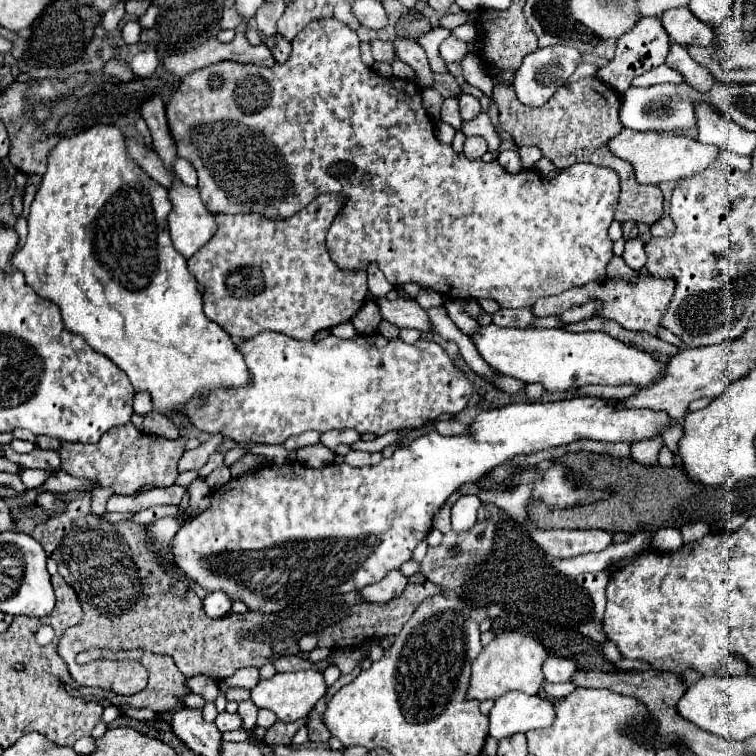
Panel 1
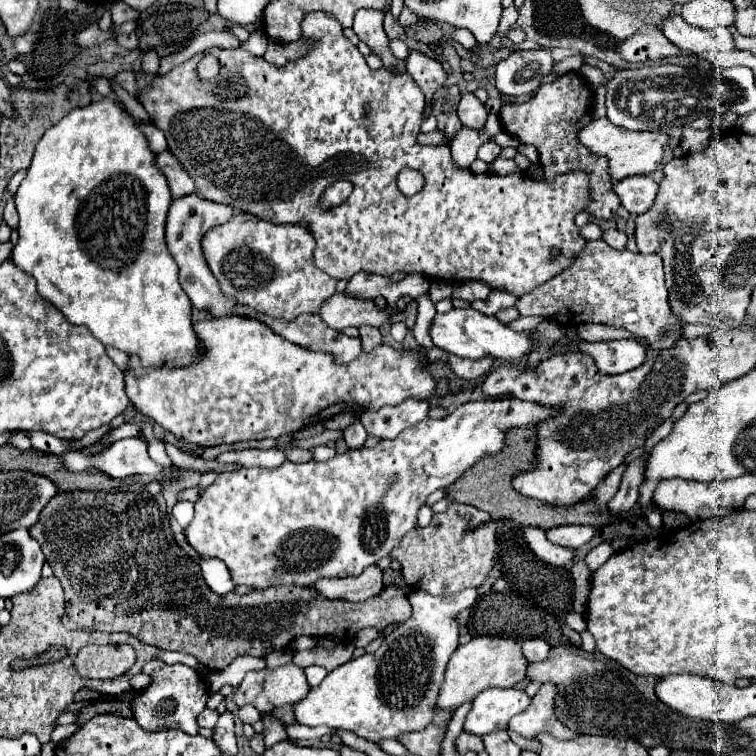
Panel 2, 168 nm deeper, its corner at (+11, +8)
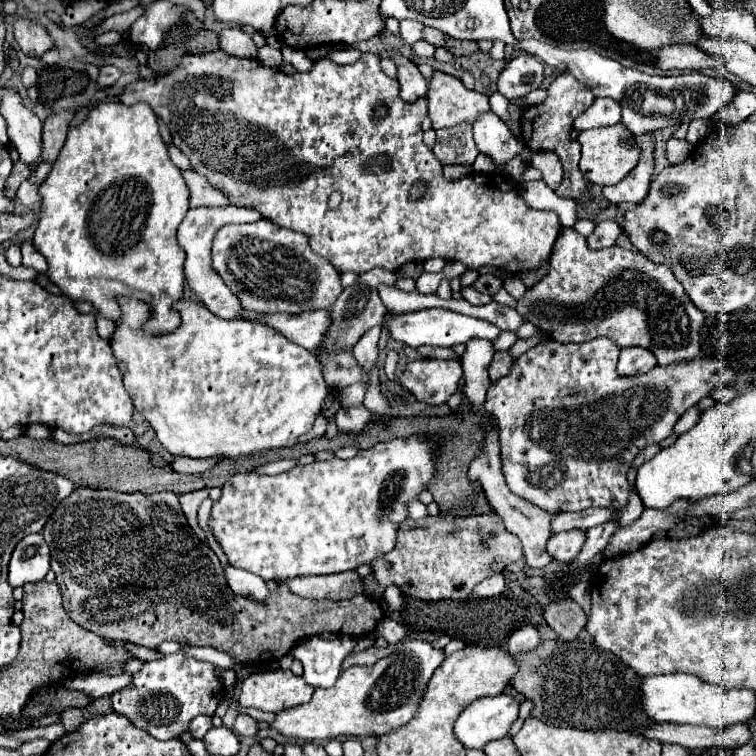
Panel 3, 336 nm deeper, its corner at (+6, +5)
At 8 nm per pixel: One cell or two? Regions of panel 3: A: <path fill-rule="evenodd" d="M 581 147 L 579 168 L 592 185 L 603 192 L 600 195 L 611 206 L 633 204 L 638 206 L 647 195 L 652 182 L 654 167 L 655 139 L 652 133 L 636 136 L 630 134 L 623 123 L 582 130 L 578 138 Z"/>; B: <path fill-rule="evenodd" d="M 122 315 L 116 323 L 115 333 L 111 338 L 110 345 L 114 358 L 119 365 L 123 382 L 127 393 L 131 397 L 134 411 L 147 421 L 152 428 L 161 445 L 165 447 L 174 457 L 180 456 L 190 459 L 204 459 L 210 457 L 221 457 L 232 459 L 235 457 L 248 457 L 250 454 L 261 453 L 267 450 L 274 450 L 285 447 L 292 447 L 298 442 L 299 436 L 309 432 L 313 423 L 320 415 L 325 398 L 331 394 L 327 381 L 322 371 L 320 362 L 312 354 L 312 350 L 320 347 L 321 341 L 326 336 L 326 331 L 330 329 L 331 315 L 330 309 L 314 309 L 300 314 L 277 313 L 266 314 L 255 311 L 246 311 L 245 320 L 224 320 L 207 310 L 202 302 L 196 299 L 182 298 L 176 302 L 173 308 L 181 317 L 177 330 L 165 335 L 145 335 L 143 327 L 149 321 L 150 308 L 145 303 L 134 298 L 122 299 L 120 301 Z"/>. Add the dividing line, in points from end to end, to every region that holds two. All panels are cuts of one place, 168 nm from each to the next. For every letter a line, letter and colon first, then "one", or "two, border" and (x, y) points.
A: two, border (636, 137), (635, 143), (641, 151), (638, 162), (618, 182), (597, 188)
B: two, border (246, 319), (257, 320), (266, 324), (290, 341), (311, 351)

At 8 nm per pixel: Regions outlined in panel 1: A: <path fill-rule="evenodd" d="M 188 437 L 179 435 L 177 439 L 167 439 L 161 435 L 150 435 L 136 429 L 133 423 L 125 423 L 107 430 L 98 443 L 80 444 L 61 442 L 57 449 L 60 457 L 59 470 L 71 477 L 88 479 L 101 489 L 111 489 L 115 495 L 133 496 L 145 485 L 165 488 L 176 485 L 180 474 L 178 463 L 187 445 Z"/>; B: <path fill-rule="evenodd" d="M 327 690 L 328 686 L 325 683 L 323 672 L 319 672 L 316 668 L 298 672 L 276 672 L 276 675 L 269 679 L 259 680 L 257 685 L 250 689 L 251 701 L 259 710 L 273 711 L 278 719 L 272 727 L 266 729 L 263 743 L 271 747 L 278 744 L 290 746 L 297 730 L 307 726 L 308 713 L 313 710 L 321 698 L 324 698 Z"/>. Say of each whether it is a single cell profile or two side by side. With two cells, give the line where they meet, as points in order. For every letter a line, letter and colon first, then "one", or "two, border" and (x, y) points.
A: one
B: two, border (307, 716), (305, 715), (292, 722), (278, 720)

